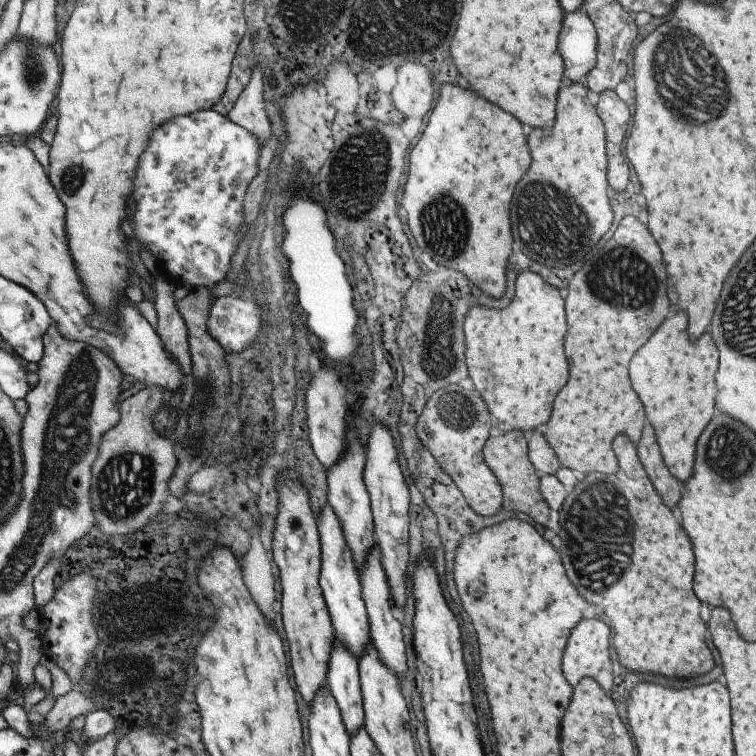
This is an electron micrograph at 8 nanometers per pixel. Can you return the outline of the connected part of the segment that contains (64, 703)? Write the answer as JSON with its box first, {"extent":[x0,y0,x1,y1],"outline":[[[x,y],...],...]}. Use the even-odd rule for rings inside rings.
{"extent":[43,687,97,734],"outline":[[[72,687],[69,692],[55,695],[53,706],[43,716],[43,726],[48,733],[54,734],[57,730],[66,728],[73,717],[95,711],[95,706],[97,706],[95,700],[91,700],[89,696],[77,692],[77,689]]]}

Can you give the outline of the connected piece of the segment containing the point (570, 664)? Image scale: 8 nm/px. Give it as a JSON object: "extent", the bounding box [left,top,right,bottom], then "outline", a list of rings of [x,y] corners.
{"extent":[560,619,617,694],"outline":[[[581,619],[569,632],[564,651],[561,657],[560,667],[565,680],[574,687],[583,677],[595,680],[597,684],[608,694],[614,694],[617,686],[616,676],[611,673],[611,660],[609,659],[609,628],[597,619]]]}

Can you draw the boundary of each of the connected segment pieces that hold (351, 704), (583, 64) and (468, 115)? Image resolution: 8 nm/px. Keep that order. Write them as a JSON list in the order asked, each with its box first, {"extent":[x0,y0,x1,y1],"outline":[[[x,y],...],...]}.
[{"extent":[326,641,363,736],"outline":[[[334,641],[327,660],[326,686],[339,708],[348,736],[363,726],[363,709],[355,656],[345,650],[341,642]]]},{"extent":[559,10,596,83],"outline":[[[583,10],[564,14],[559,32],[565,82],[581,83],[596,61],[596,34]]]},{"extent":[401,84,529,300],"outline":[[[441,84],[439,86],[439,96],[435,100],[435,108],[431,110],[427,125],[421,132],[418,142],[411,148],[409,152],[409,158],[407,158],[407,170],[405,175],[405,184],[403,184],[403,194],[401,194],[401,208],[405,210],[405,220],[407,226],[409,226],[409,232],[415,240],[415,244],[425,250],[435,262],[439,262],[441,266],[447,266],[447,268],[453,268],[453,270],[459,270],[463,272],[477,288],[483,288],[481,292],[487,294],[487,296],[493,296],[495,300],[499,300],[505,292],[506,276],[503,274],[505,270],[505,262],[507,262],[507,256],[511,252],[511,232],[509,232],[509,204],[511,204],[511,194],[513,194],[513,188],[517,184],[517,180],[525,174],[525,170],[529,168],[529,150],[527,150],[527,142],[525,142],[525,136],[523,136],[523,128],[521,124],[507,112],[503,112],[499,106],[493,106],[491,102],[483,100],[481,96],[477,96],[475,92],[469,92],[469,90],[463,90],[459,86],[451,86],[451,84]]]}]

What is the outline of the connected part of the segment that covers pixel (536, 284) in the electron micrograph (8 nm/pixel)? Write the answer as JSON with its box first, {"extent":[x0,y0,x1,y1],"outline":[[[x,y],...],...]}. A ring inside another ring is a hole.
{"extent":[463,272,567,433],"outline":[[[519,272],[514,280],[512,299],[501,306],[501,310],[475,306],[463,319],[465,340],[465,364],[474,391],[483,399],[493,421],[501,433],[519,430],[531,433],[549,420],[551,402],[557,390],[567,380],[567,360],[563,354],[563,339],[567,332],[564,314],[564,299],[553,286],[545,284],[539,274]]]}

